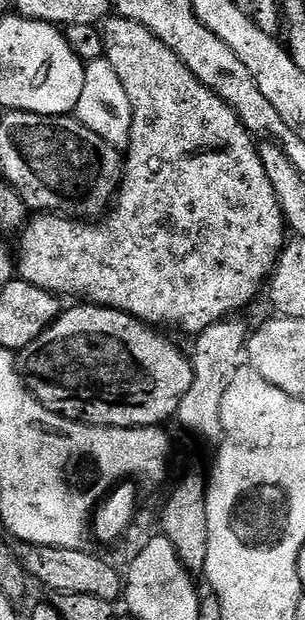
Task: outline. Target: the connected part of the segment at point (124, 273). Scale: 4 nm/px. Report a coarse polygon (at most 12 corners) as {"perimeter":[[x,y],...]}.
{"perimeter":[[111,17],[134,109],[95,224],[31,217],[21,281],[197,336],[288,241],[255,135]]}

